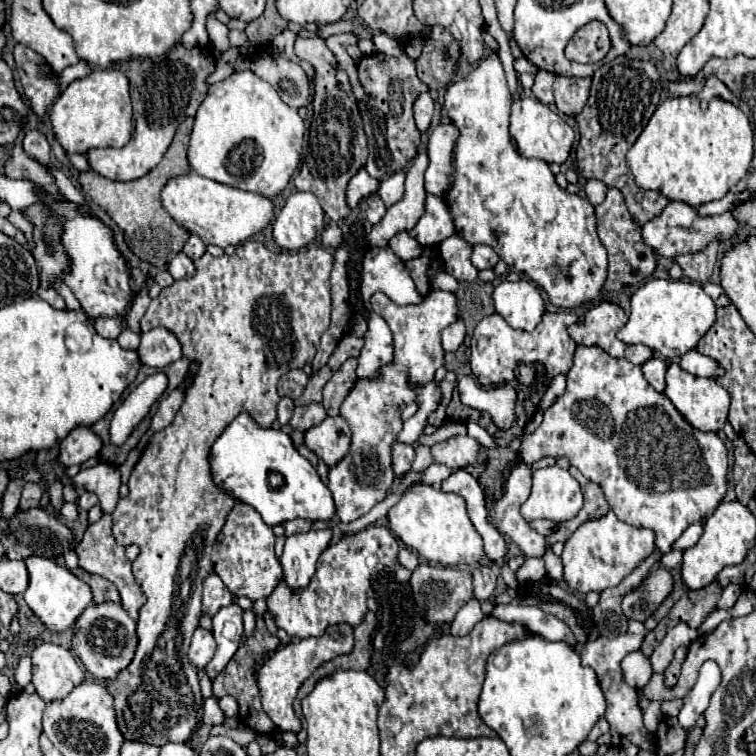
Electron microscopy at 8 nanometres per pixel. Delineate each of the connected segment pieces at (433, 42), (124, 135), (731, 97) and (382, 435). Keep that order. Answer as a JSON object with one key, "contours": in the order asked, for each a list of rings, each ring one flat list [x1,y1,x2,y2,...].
{"contours":[[[436,25,430,33,430,41,424,45,422,55,416,59,418,77,430,89,444,89,452,83,460,61,460,45,452,33]],[[94,69,88,77,78,79,66,87,66,91,56,99,50,111,50,121,58,143,68,153,86,153,92,147,114,147,120,149,130,141,132,135,132,105,130,105,130,79,118,69]],[[710,76,704,85,704,89,698,93,698,99,700,99,700,103,702,103,702,109,706,109,708,107,708,103,712,101,712,99,722,99,722,101,730,101,730,103,734,103,734,105,738,105,738,99,736,99,736,95,722,83,717,77]],[[430,291,420,305,396,305,384,293,372,295,372,309,384,317,394,333,394,363,382,369,382,375,374,381,360,379,340,407,340,415,352,429,350,451,330,469,328,489,336,503,336,515,348,523,366,515,374,505,386,499,392,481,392,443,402,429,400,411,414,403,414,391,410,383,426,383,434,379,434,371,444,365,444,349,440,333,454,321,458,321,458,301,454,293]]]}

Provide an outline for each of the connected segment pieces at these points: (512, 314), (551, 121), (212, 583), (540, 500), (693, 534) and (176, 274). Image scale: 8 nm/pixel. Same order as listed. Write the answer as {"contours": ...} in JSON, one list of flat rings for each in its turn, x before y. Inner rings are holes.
{"contours":[[[502,281,494,289,494,307,504,321,522,331,534,331,546,311,544,299,532,281]],[[534,97,516,99,512,103,510,135,516,141,518,153,522,157,534,157,534,159,542,159,546,163,558,163,558,165,568,159,572,143,574,143,572,127,558,113,554,113,550,107,546,107]],[[210,573,210,577,206,577,204,581,202,603,204,603,204,613,210,613,210,615,216,615,220,607,226,607,232,603,232,593,224,587,224,583,216,573]],[[558,465,536,471,536,497,528,497,522,505,526,521,550,519,556,523,568,521,582,509,580,483]],[[694,523,690,525,690,529,686,529,686,533,682,533,682,537,672,545,672,549,680,549,680,551,686,551,690,547,694,547,698,543,698,537,702,535,702,523]],[[178,253,170,263,168,263,168,273,174,277,174,279,188,279,194,275,194,263,184,255,184,253]]]}

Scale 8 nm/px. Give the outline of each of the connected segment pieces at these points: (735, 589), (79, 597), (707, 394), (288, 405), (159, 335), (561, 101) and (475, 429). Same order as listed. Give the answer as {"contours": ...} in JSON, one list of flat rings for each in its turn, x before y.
{"contours":[[[728,585,728,587,722,591,722,595,720,595,718,609,730,609,730,607,736,603,740,591,742,591,742,589,740,589,738,585]],[[28,557,26,567,30,573,30,585,24,591,24,599,28,607,34,611,34,615,40,619,40,623,52,631,52,633,62,633,70,629,82,611,92,603,92,591,90,587,80,581,74,573,70,573,64,567,58,567,54,561,44,559,44,557]],[[672,363,666,371,666,389,664,395,672,401,672,405,678,409,678,413,698,431,708,431,708,433,718,433,724,429,726,419,728,419,728,405,730,405,730,395,724,387,720,387,714,379,706,377,694,377,686,371,680,369,678,363]],[[282,397,278,403,278,422,280,425,286,425,286,423,290,421,290,417,292,417,292,409,294,409,292,399]],[[152,329,142,335,142,343,138,347,138,357,142,365,164,369,166,365,178,361,182,357,182,349,174,333,168,329]],[[556,77,554,79,554,97,556,107,564,115,578,115,590,93,590,77,576,79,576,77]],[[468,419,468,421,466,421,466,429,468,429,468,433,470,433,476,441,482,441,482,447,486,447,486,449,494,447,494,445,492,445,494,439,492,439,492,437,488,435,488,431,486,431,484,427,480,427,476,421]]]}

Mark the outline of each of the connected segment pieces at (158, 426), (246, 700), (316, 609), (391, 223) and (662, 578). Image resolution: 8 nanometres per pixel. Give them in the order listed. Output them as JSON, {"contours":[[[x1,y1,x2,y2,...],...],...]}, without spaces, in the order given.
{"contours":[[[174,389,166,399,162,399,159,403,157,413,151,418,150,427,148,427,146,435,150,437,152,433,158,433,158,431,166,429,174,421,176,413,178,413,178,409,182,405,182,401,184,401,184,391,182,389]],[[256,619,256,629,252,635,246,637,244,645,238,649,238,653,230,659,230,665,226,665,226,669,214,679,214,697,222,699,224,695,232,695,236,697,238,705,240,705,240,721,254,729,260,735,272,735,278,731,278,727,270,721,270,717,264,713,262,703,260,703,260,693,258,693,258,685,256,685,256,677,254,677,254,661,258,657,262,657,262,653,268,653,272,649,278,647,278,639,272,637,264,625,264,619]],[[368,527,358,533,344,535,336,545,330,545,318,559,316,573,310,581,310,585,294,595,290,589,286,589,286,583,282,581,274,593,268,597,268,609,276,617,276,625,284,629,292,639,304,639,304,637,322,637,328,625,348,623,352,627,358,627,366,615,366,591,370,587,372,573,381,570,389,570,396,581,410,581,412,571,400,567,396,563,398,555,398,541,394,535,384,527]],[[420,153,406,173,406,191,402,201,394,203,386,211,384,219,378,225,374,225,374,229,370,231,368,243,372,247,384,247,396,233,410,231,420,221,426,201,426,191,424,191,426,165,428,157,426,153]],[[658,567,652,571,646,581,632,593,628,593,622,601,622,611,628,619,646,621,672,591,672,575,668,569]]]}

